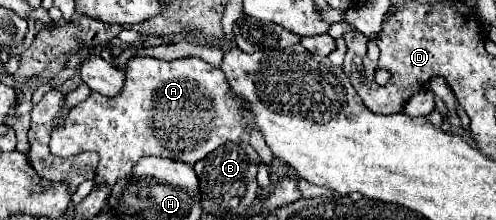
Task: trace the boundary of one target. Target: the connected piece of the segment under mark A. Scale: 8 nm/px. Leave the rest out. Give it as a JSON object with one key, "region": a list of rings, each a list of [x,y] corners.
{"region":[[[138,56],[134,60],[128,60],[126,64],[126,84],[122,92],[114,98],[104,98],[102,94],[92,92],[82,104],[74,106],[66,122],[52,132],[50,150],[52,154],[62,158],[80,154],[84,150],[98,152],[100,164],[94,182],[96,184],[106,182],[110,186],[114,186],[120,178],[128,178],[128,174],[132,174],[132,168],[144,156],[164,156],[170,160],[196,164],[198,160],[206,158],[210,152],[214,152],[218,146],[226,142],[248,142],[258,152],[260,162],[270,166],[272,152],[264,144],[264,138],[256,132],[248,134],[244,130],[244,124],[240,124],[238,110],[242,104],[244,102],[230,92],[224,74],[200,58],[182,58],[182,60],[166,62],[158,58]]]}

